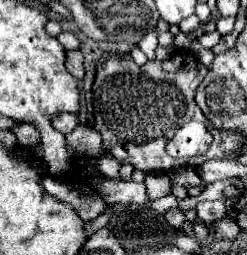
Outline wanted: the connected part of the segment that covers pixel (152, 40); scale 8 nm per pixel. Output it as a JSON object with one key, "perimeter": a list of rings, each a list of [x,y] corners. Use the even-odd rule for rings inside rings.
{"perimeter":[[[150,32],[150,34],[144,34],[144,38],[140,38],[140,42],[138,42],[140,50],[142,50],[150,60],[156,58],[156,56],[154,56],[154,50],[156,50],[156,46],[158,46],[156,36],[158,36],[156,32]]]}

